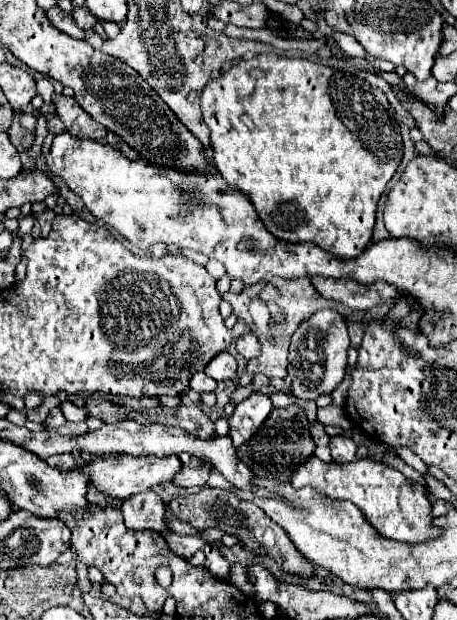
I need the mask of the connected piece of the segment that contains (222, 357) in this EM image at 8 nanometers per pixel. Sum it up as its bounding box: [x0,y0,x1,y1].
[206,351,236,381]

